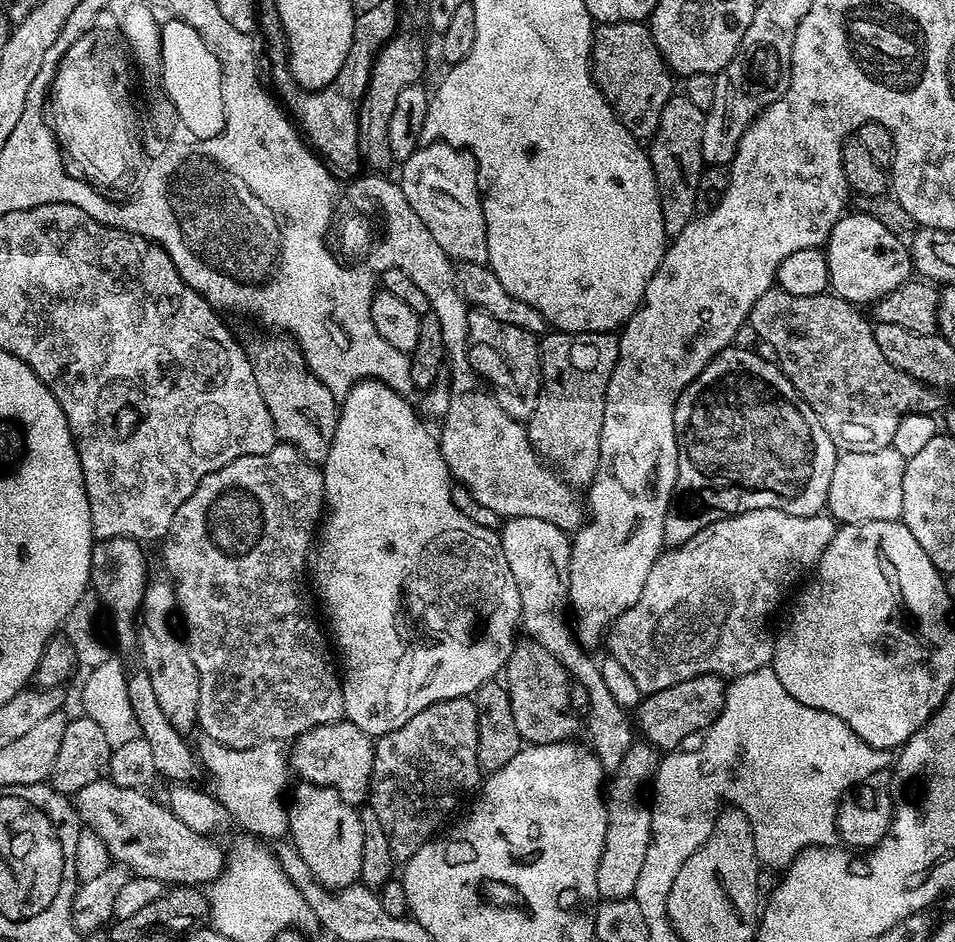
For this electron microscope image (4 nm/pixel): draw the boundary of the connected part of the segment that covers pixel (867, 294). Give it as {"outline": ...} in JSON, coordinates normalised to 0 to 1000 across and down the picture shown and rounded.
{"outline":[[[893,224],[891,227],[881,229],[880,235],[871,241],[871,246],[867,249],[865,266],[867,270],[867,299],[870,309],[874,313],[881,314],[883,318],[897,325],[916,324],[932,308],[940,308],[956,292],[955,270],[950,258],[947,259],[939,247],[928,244],[924,236],[911,231],[906,225]]]}

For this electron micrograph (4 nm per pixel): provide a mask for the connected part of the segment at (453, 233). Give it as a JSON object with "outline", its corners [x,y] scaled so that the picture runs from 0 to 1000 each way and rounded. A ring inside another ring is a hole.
{"outline":[[[448,151],[429,163],[429,168],[425,168],[418,178],[417,194],[421,206],[425,206],[425,214],[429,214],[434,227],[438,227],[438,231],[446,238],[451,252],[466,270],[482,280],[510,281],[509,236],[503,213],[503,190],[498,187],[498,169],[485,157],[476,157],[464,151]]]}

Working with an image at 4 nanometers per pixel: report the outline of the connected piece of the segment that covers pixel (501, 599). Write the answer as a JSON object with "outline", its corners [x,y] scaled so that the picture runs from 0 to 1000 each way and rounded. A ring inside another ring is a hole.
{"outline":[[[376,403],[366,415],[359,417],[352,443],[350,469],[346,469],[346,482],[337,489],[341,542],[320,600],[326,623],[329,628],[331,623],[330,632],[333,637],[335,632],[335,637],[339,640],[339,650],[343,653],[342,666],[354,693],[360,727],[360,759],[368,769],[375,771],[375,775],[391,783],[417,775],[417,771],[429,766],[429,762],[434,762],[438,754],[446,754],[446,749],[454,745],[481,739],[493,740],[510,722],[520,721],[528,712],[528,704],[534,699],[536,687],[540,685],[545,662],[542,622],[538,618],[538,609],[534,609],[530,588],[526,588],[523,568],[516,562],[501,558],[501,554],[492,554],[492,550],[488,550],[488,546],[484,546],[480,537],[475,537],[475,511],[467,495],[467,486],[461,480],[458,460],[451,459],[440,437],[432,430],[430,433],[423,425],[426,424],[404,410],[400,403]]]}

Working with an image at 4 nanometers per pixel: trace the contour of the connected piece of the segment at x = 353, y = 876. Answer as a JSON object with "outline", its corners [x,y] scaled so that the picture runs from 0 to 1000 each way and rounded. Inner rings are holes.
{"outline":[[[311,831],[310,842],[301,855],[304,895],[325,919],[325,928],[338,943],[351,945],[374,937],[379,924],[379,873],[376,861],[363,854],[348,837]]]}

